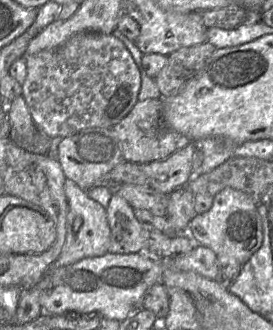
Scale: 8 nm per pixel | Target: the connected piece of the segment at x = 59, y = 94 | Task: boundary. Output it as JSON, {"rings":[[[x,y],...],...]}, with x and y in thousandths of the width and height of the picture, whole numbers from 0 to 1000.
{"rings":[[[297,97],[231,133],[95,167],[99,233],[84,294],[136,385],[176,415],[245,415],[319,388],[410,388],[473,345],[505,309],[516,224],[454,130],[414,103]]]}

